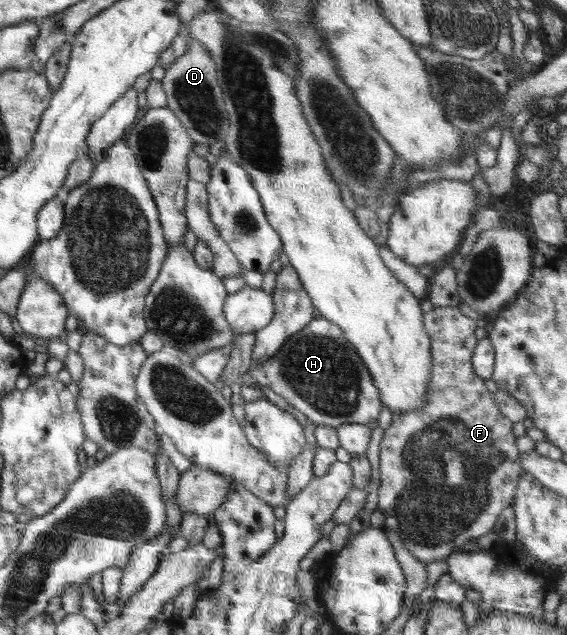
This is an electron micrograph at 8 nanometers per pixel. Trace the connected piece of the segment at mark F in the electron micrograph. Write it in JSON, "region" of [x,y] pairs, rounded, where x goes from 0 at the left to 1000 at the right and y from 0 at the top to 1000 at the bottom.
{"region":[[[765,483],[762,490],[746,494],[746,509],[751,518],[751,526],[760,535],[760,591],[757,606],[751,613],[750,630],[751,639],[741,649],[716,649],[704,652],[691,660],[684,674],[679,676],[670,696],[670,769],[667,770],[665,802],[674,806],[679,816],[677,833],[693,835],[698,844],[705,844],[709,857],[739,882],[755,888],[762,883],[787,880],[801,871],[801,866],[813,860],[834,855],[832,850],[845,844],[861,841],[877,824],[882,808],[901,797],[905,791],[907,773],[912,770],[914,754],[924,746],[922,734],[919,732],[915,709],[908,701],[912,691],[903,680],[901,661],[889,657],[878,647],[875,635],[871,635],[869,619],[857,613],[854,597],[840,592],[836,586],[831,564],[845,537],[836,528],[840,520],[840,506],[815,494],[810,483]]]}

